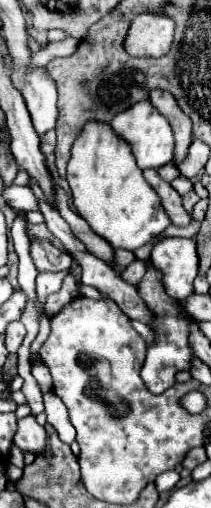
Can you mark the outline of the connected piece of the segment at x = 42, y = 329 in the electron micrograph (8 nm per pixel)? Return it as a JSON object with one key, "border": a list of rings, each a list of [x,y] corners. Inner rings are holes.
{"border":[[[45,315],[40,321],[39,332],[30,346],[30,353],[34,355],[39,352],[51,331],[50,319]]]}

